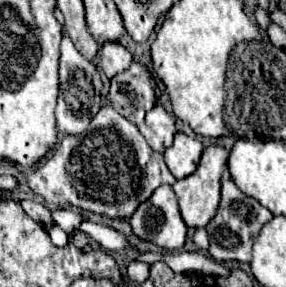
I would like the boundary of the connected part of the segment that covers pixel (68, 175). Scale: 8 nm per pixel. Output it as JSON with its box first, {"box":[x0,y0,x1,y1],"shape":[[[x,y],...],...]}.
{"box":[27,105,175,219],"shape":[[[109,105],[101,107],[99,113],[91,119],[91,125],[87,127],[85,135],[71,135],[71,137],[63,137],[59,147],[55,149],[55,153],[47,159],[47,163],[39,165],[35,171],[31,171],[27,175],[27,183],[29,187],[39,193],[45,201],[53,203],[53,205],[65,205],[71,203],[75,207],[81,207],[83,211],[93,211],[97,215],[105,215],[109,219],[129,219],[135,209],[147,201],[151,197],[151,193],[169,183],[175,183],[175,177],[171,175],[171,171],[167,169],[163,155],[153,151],[145,137],[139,133],[137,125],[127,121],[123,115],[119,115],[115,109],[111,109]]]}

